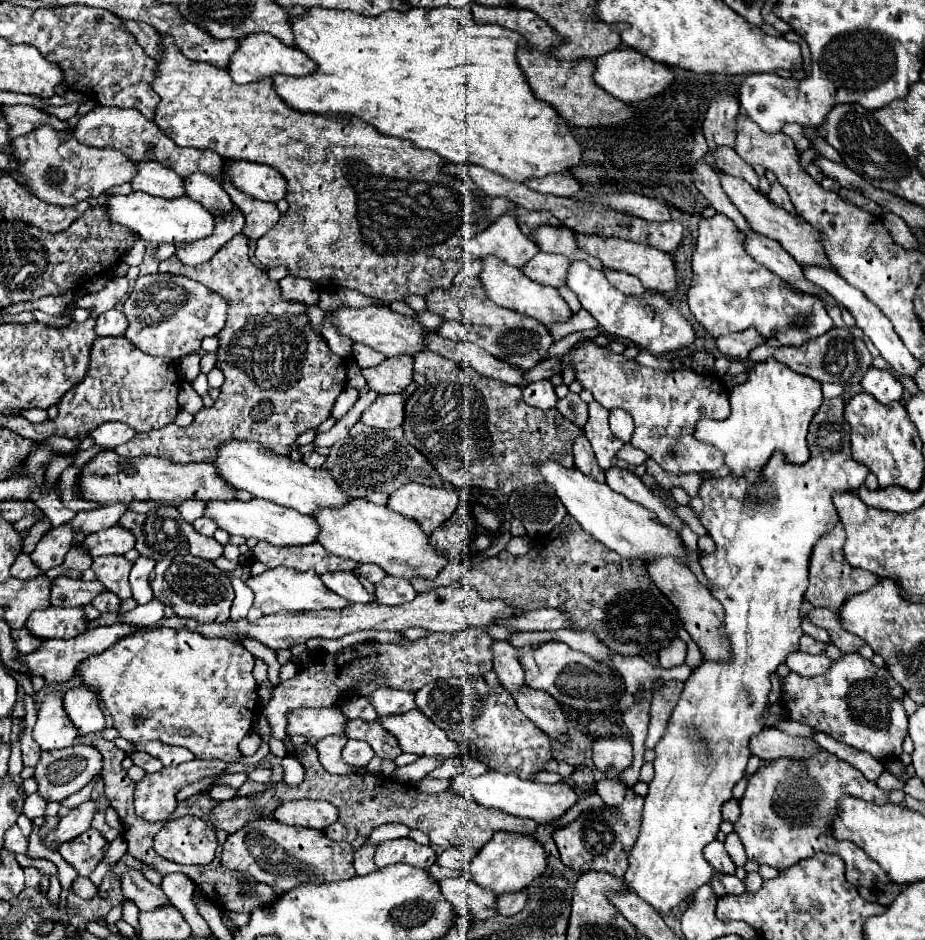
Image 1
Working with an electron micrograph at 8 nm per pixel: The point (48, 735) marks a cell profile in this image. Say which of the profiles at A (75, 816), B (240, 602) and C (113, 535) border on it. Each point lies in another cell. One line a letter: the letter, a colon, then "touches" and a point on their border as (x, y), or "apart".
A: apart
B: apart
C: apart

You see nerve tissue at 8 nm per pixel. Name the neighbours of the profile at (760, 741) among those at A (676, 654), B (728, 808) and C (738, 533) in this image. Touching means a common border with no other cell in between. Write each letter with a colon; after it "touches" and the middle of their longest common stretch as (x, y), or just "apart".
A: apart
B: apart
C: touches (751, 737)

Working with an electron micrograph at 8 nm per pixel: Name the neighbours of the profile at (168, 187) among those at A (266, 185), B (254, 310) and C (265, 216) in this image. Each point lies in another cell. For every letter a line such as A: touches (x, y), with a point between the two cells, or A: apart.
A: apart
B: apart
C: apart

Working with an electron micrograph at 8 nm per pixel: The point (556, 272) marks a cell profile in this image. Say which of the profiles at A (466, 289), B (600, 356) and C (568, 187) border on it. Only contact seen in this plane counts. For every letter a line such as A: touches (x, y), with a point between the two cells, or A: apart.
A: apart
B: apart
C: apart

